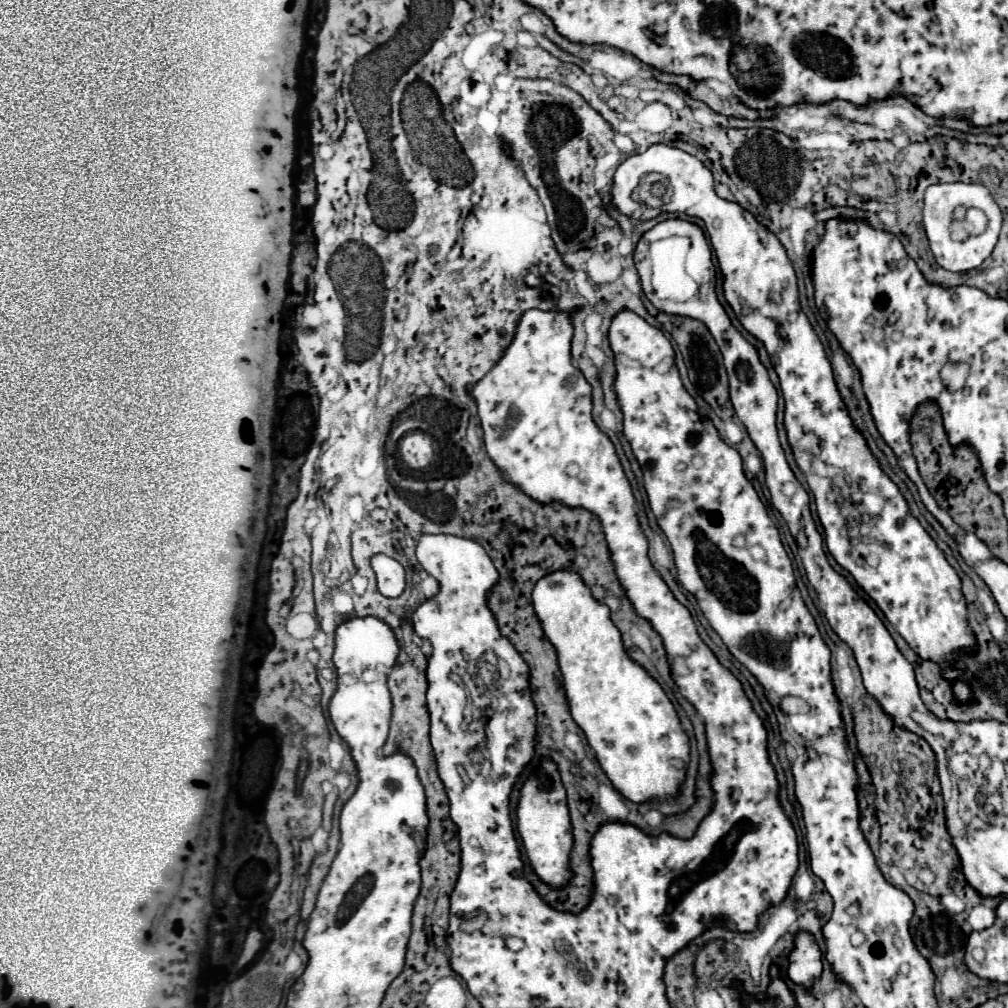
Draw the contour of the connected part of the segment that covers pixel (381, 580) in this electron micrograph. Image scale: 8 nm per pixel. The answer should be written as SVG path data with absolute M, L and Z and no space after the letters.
M386 555L372 557L372 569L378 579L378 591L386 597L400 597L406 587L404 567Z

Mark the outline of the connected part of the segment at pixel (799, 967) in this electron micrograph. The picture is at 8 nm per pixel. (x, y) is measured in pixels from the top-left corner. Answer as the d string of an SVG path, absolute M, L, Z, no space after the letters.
M800 931L794 937L794 949L788 955L786 975L792 983L812 987L822 975L822 953L812 933Z

